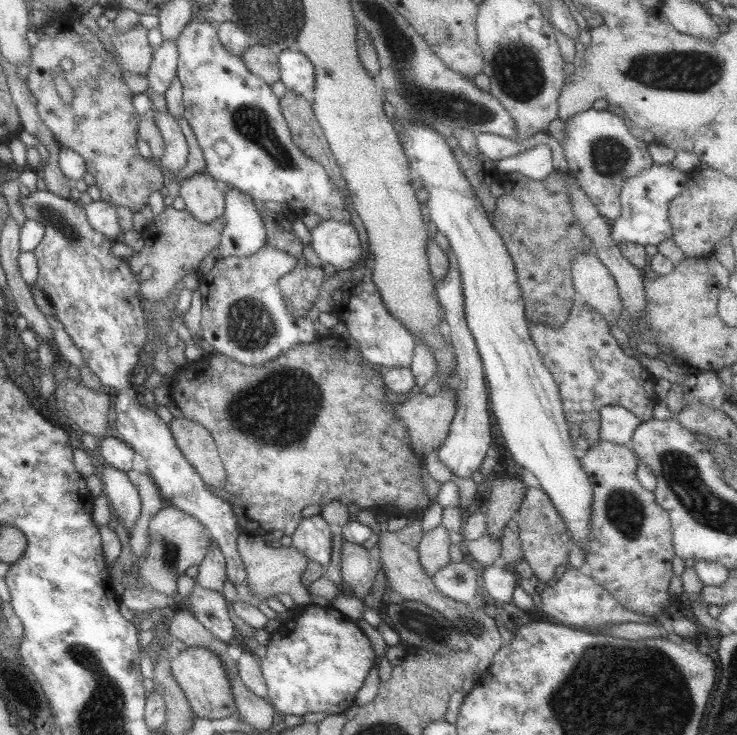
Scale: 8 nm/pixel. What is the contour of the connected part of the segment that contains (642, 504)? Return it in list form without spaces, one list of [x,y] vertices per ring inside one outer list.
[[[597,441],[589,446],[579,462],[593,488],[589,533],[583,541],[584,569],[621,607],[645,617],[656,616],[667,606],[667,588],[674,576],[671,569],[674,550],[669,516],[655,502],[654,494],[639,484],[636,477],[637,456],[628,445]]]

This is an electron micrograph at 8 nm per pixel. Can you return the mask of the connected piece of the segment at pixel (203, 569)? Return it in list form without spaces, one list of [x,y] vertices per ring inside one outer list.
[[[211,540],[205,557],[197,566],[198,573],[196,574],[195,582],[206,590],[221,592],[226,573],[225,559],[215,541]]]

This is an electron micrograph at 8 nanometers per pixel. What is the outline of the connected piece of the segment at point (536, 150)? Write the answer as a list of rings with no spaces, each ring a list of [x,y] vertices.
[[[537,144],[526,152],[495,161],[495,165],[500,174],[517,172],[533,180],[543,180],[555,170],[547,144]]]

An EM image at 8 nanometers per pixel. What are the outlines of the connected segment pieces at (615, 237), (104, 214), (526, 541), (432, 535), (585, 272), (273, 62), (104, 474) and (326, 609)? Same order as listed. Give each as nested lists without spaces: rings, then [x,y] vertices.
[[[653,163],[652,166],[639,172],[639,175],[627,177],[623,182],[619,195],[621,214],[615,221],[610,222],[611,237],[613,242],[631,242],[641,246],[657,246],[661,242],[673,237],[673,230],[667,217],[669,201],[681,194],[687,176],[685,172],[673,169],[669,165]]]
[[[99,199],[86,203],[83,207],[86,219],[93,230],[110,240],[120,238],[121,230],[117,222],[115,208],[111,203]]]
[[[526,486],[521,506],[515,512],[518,524],[523,559],[540,582],[551,583],[555,568],[566,565],[567,555],[571,547],[569,533],[565,531],[565,521],[555,510],[555,505],[540,487]]]
[[[440,524],[422,534],[416,551],[426,576],[432,578],[435,571],[449,563],[450,544],[449,534]]]
[[[594,252],[581,253],[571,261],[573,288],[578,298],[595,309],[605,321],[615,323],[621,313],[615,279]]]
[[[253,40],[240,57],[247,69],[268,85],[280,80],[278,55],[270,48]]]
[[[104,464],[98,468],[98,477],[102,483],[104,495],[109,506],[117,514],[117,519],[131,536],[135,521],[139,520],[141,513],[141,500],[135,485],[127,478],[125,472],[117,470],[111,465]]]
[[[330,604],[308,605],[285,620],[269,634],[264,656],[259,659],[260,671],[266,682],[268,703],[275,712],[301,717],[307,713],[327,711],[330,714],[351,713],[355,708],[355,694],[361,688],[367,672],[375,664],[375,654],[367,636],[355,625],[355,621],[335,610]]]

